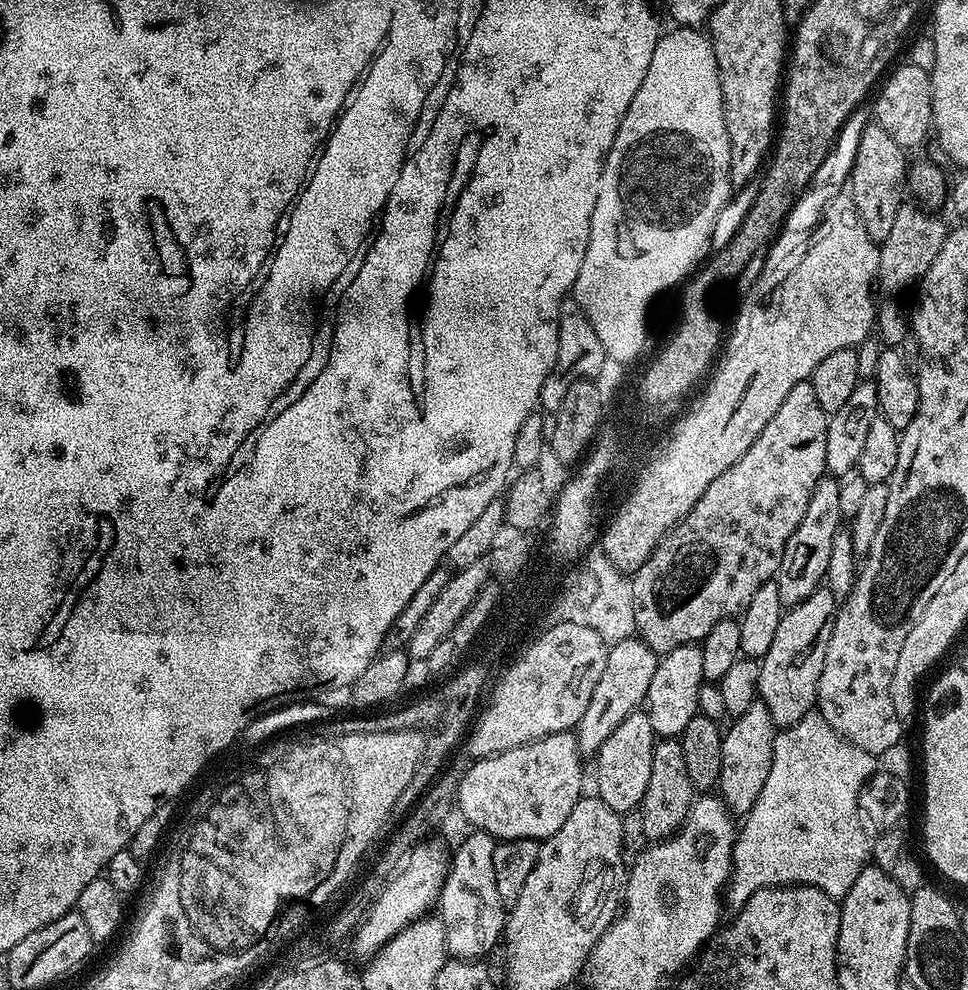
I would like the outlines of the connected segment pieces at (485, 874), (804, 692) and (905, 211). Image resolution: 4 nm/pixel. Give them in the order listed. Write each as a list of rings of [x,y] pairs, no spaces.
[[[471,831],[450,856],[448,877],[442,891],[444,901],[438,906],[438,918],[444,923],[444,946],[449,957],[457,960],[479,961],[492,947],[501,943],[504,934],[506,909],[498,898],[494,883],[495,837],[485,832]]]
[[[824,586],[817,588],[810,598],[785,611],[774,633],[774,643],[759,661],[758,700],[770,710],[770,718],[777,729],[797,724],[816,708],[818,678],[822,674],[822,661],[826,658],[826,646],[830,646],[830,634],[838,611],[838,599],[826,589]]]
[[[901,206],[898,218],[894,218],[894,226],[890,234],[879,245],[880,271],[878,284],[888,292],[904,292],[907,288],[915,289],[920,279],[930,270],[930,262],[938,258],[942,250],[942,242],[950,231],[949,225],[944,225],[938,215],[920,206]]]

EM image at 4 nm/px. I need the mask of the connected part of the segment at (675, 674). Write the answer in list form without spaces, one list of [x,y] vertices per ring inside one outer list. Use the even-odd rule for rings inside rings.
[[[699,643],[678,646],[663,653],[656,661],[654,679],[650,681],[650,690],[646,701],[646,711],[650,726],[660,738],[678,738],[686,730],[690,718],[700,711],[698,690],[705,683],[702,674],[702,650]]]

